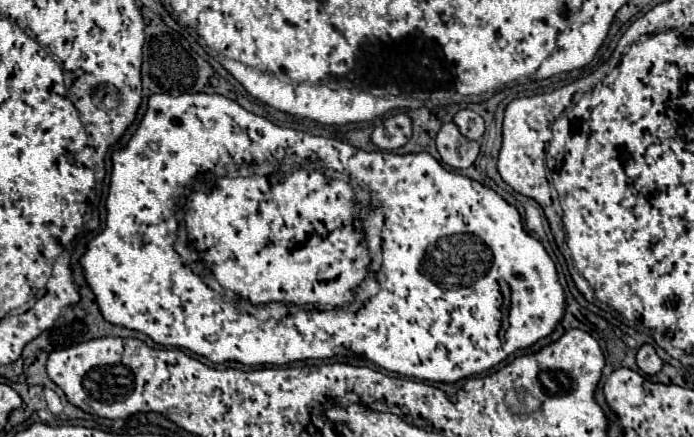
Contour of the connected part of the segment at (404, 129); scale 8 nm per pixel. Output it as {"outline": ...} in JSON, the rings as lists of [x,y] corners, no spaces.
{"outline":[[[405,113],[387,117],[379,127],[375,127],[371,141],[385,151],[393,151],[397,147],[403,147],[412,136],[411,119]]]}

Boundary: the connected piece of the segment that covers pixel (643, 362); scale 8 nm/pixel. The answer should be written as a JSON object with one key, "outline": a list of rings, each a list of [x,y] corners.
{"outline":[[[643,345],[639,351],[637,351],[637,365],[643,373],[647,375],[657,375],[663,367],[663,361],[657,357],[655,349],[651,345]]]}

